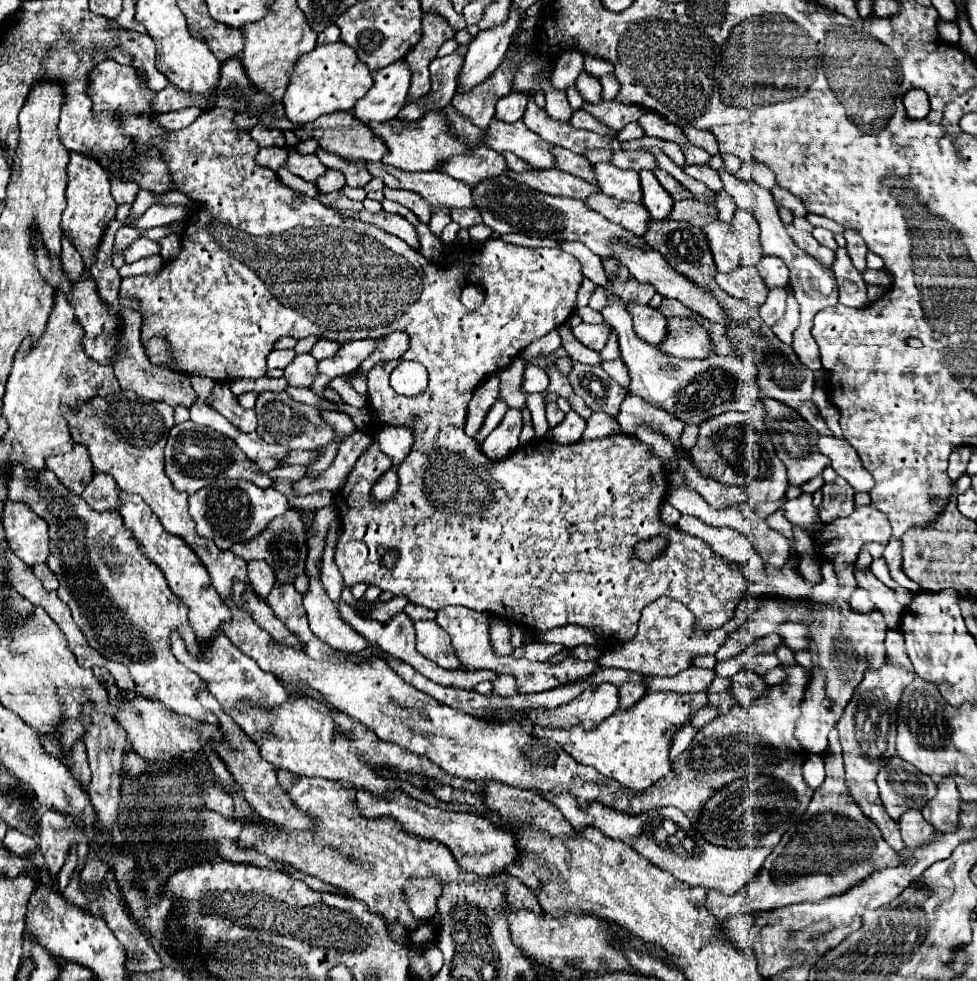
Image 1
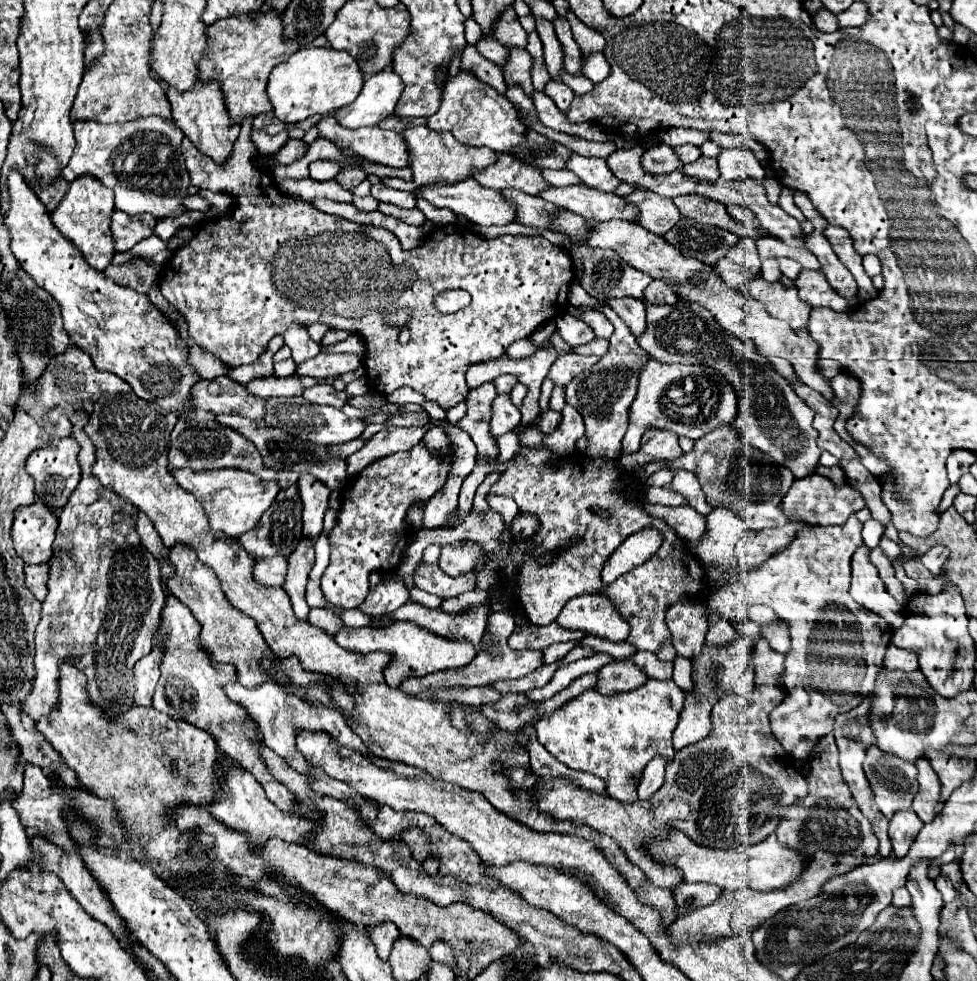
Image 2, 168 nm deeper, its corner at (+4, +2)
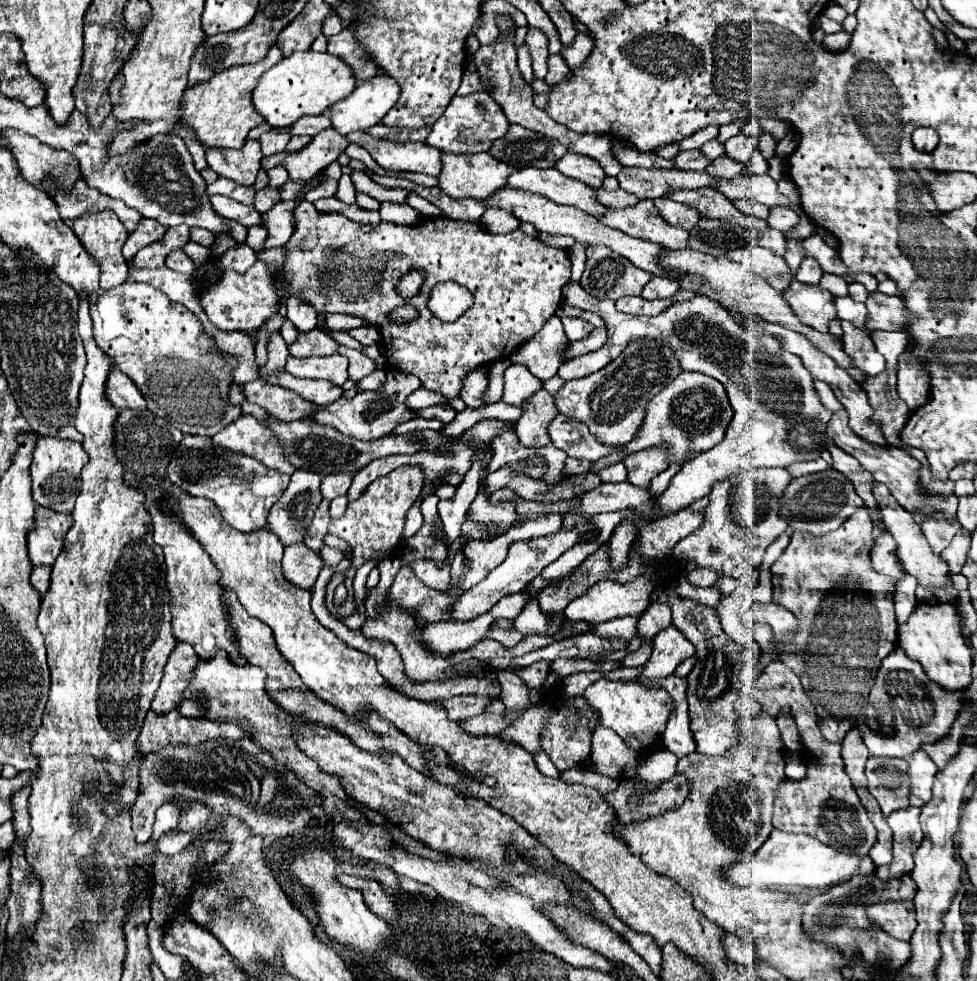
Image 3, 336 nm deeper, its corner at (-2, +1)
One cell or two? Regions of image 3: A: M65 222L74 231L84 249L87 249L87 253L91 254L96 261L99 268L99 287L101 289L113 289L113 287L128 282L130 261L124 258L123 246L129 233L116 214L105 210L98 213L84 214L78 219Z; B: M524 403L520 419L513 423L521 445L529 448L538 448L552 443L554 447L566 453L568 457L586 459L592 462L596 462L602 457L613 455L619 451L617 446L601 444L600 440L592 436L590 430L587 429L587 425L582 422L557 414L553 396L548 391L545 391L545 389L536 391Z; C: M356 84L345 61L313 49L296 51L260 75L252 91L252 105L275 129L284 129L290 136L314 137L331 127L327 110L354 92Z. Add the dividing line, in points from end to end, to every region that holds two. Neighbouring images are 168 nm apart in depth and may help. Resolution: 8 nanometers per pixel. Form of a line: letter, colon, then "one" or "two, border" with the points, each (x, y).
A: one
B: two, border (556, 413), (546, 428), (546, 436), (551, 442)
C: two, border (325, 113), (300, 116), (284, 129)

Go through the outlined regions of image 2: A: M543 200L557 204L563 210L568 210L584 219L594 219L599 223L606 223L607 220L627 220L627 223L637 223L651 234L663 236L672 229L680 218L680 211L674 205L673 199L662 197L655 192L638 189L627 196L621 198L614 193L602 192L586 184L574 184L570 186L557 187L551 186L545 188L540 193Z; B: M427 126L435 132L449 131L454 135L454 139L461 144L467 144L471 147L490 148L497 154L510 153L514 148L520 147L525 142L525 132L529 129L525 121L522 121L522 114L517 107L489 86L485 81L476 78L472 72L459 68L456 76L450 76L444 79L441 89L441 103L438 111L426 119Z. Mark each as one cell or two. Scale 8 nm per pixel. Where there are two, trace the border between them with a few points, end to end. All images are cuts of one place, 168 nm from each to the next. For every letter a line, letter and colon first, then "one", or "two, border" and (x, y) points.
A: two, border (622, 199), (632, 204), (636, 209), (637, 216), (635, 222)
B: one

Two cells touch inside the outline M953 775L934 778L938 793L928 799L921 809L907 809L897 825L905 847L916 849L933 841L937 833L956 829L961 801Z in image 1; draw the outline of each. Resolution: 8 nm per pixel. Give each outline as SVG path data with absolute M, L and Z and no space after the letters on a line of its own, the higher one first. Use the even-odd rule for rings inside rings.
M953 775L934 778L938 793L921 808L922 817L934 826L937 833L951 833L956 829L961 797L954 780Z
M907 809L900 816L898 822L899 831L905 847L916 849L933 841L937 830L922 817L921 809Z

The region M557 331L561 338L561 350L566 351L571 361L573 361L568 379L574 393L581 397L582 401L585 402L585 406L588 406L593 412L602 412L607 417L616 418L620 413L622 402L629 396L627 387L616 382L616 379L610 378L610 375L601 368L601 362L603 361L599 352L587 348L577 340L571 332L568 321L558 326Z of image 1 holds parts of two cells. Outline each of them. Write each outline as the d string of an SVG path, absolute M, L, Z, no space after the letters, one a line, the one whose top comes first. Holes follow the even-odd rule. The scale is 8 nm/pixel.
M568 321L558 326L557 331L561 338L561 350L567 352L571 361L589 365L601 365L603 361L599 352L587 348L582 342L577 340L571 332L571 326Z
M573 361L569 383L574 393L582 398L593 412L602 412L616 418L622 402L629 396L627 387L610 378L601 365L582 364Z

